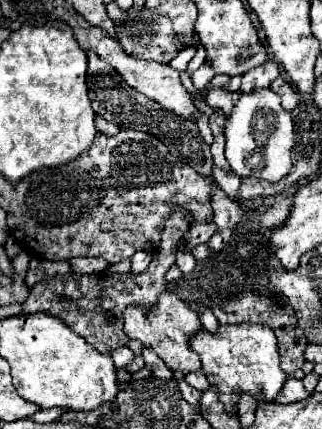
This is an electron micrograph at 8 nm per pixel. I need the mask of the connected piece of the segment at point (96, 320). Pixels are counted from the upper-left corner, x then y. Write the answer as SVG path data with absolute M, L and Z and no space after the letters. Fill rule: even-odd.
M175 208L173 214L165 222L165 230L161 236L159 250L151 262L151 266L139 274L111 274L111 276L101 276L101 274L83 274L83 276L73 276L73 274L57 274L51 278L43 278L31 288L29 298L23 302L23 312L47 312L51 316L61 318L73 332L83 336L97 352L109 354L111 350L119 346L127 346L129 338L123 332L123 310L131 304L141 306L143 310L149 310L155 306L157 296L165 290L165 278L161 274L167 272L167 266L173 264L173 258L177 254L179 240L185 236L185 232L191 226L191 214L187 208ZM67 294L71 298L71 306L59 304L59 298Z

